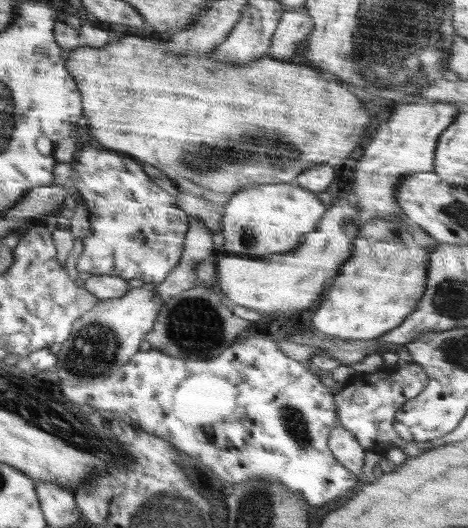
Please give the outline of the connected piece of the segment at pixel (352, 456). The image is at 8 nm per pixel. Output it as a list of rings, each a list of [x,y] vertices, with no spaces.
[[[337,425],[330,431],[327,444],[338,463],[344,465],[352,473],[363,475],[365,449],[358,443],[355,435]]]

